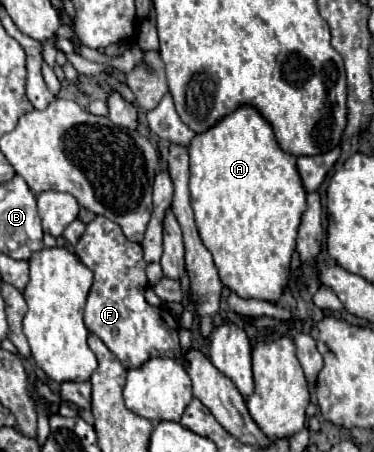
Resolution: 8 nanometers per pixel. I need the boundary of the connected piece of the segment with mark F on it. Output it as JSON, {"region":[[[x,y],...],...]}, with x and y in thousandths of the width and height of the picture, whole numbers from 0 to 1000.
{"region":[[[254,478],[206,535],[201,562],[254,606],[227,673],[227,721],[281,757],[281,765],[329,801],[334,814],[361,814],[404,788],[479,788],[473,708],[457,695],[452,708],[441,708],[441,690],[430,681],[398,677],[388,664],[398,624],[377,540],[340,531],[318,496],[281,478]]]}

